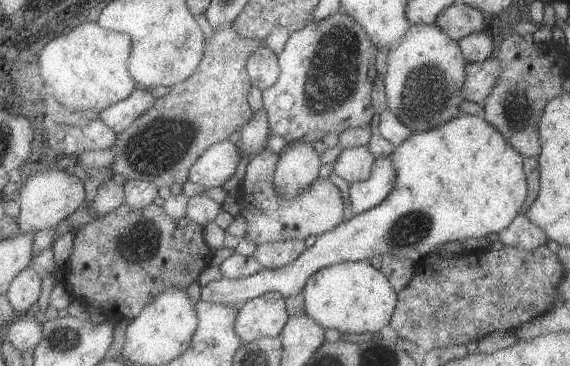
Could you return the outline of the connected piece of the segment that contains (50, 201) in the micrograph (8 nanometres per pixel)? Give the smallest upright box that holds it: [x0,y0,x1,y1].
[18,168,87,233]

